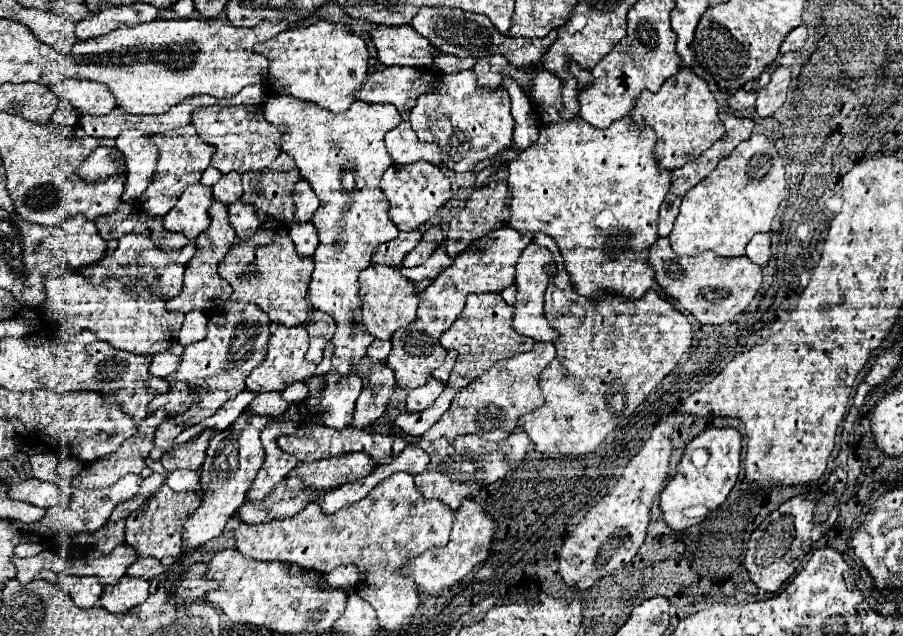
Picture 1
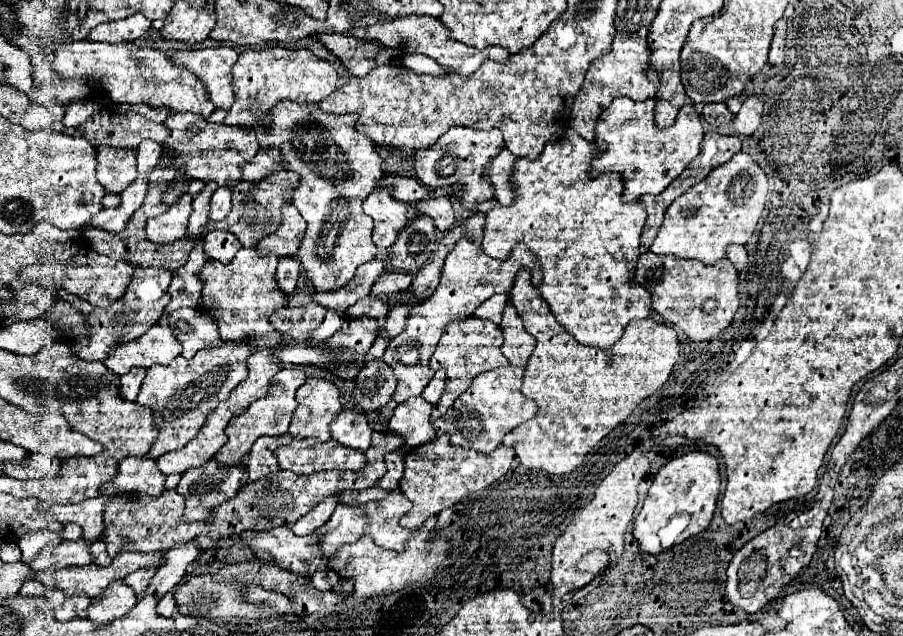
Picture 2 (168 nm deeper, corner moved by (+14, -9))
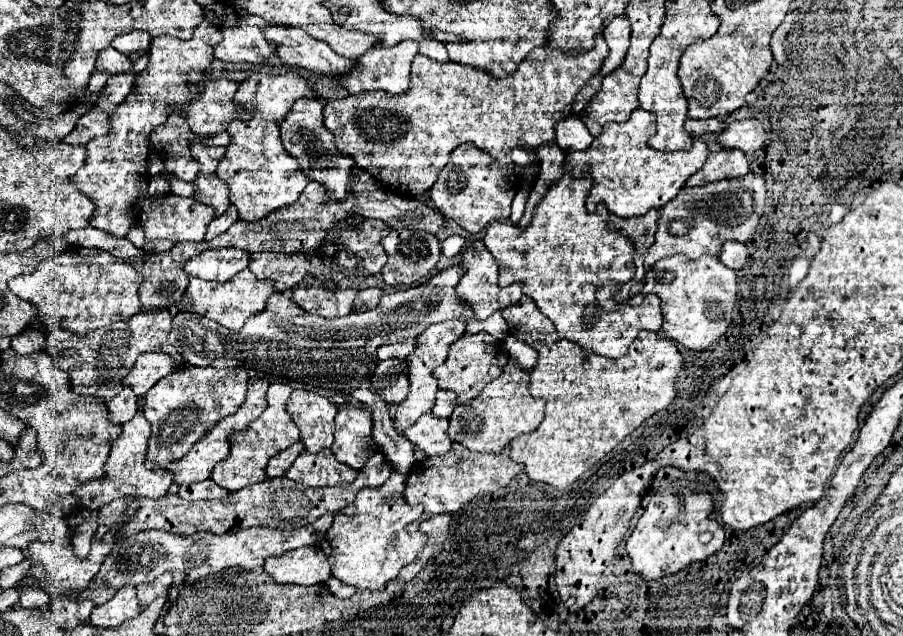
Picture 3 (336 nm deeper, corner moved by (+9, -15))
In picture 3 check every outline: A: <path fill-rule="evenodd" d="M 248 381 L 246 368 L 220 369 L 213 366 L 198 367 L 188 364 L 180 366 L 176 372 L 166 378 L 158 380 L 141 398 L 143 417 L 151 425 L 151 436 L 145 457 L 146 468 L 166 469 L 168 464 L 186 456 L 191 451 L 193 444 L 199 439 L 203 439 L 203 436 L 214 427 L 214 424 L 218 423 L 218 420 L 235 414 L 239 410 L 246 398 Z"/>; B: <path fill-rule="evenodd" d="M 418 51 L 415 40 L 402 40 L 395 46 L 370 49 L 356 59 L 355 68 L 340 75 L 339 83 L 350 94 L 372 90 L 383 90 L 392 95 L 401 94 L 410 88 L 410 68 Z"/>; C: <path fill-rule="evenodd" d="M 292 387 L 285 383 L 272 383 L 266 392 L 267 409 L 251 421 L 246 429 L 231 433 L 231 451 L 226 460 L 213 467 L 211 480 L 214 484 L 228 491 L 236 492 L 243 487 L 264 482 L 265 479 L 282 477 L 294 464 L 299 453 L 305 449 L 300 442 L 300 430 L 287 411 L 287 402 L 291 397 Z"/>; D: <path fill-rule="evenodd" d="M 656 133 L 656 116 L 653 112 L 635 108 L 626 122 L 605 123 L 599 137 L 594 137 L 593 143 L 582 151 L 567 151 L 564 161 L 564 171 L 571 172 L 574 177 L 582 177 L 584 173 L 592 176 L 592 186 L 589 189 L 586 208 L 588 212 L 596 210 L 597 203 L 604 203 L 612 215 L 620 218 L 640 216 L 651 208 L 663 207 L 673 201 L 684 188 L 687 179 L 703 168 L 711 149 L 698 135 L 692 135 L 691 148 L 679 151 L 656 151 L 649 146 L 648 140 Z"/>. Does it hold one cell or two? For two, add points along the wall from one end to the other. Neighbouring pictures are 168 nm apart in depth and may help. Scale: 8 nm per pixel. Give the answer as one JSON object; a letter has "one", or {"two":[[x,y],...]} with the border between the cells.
{"A":"one","B":"one","C":{"two":[[299,441],[295,441],[277,451],[266,462],[266,478]]},"D":"one"}

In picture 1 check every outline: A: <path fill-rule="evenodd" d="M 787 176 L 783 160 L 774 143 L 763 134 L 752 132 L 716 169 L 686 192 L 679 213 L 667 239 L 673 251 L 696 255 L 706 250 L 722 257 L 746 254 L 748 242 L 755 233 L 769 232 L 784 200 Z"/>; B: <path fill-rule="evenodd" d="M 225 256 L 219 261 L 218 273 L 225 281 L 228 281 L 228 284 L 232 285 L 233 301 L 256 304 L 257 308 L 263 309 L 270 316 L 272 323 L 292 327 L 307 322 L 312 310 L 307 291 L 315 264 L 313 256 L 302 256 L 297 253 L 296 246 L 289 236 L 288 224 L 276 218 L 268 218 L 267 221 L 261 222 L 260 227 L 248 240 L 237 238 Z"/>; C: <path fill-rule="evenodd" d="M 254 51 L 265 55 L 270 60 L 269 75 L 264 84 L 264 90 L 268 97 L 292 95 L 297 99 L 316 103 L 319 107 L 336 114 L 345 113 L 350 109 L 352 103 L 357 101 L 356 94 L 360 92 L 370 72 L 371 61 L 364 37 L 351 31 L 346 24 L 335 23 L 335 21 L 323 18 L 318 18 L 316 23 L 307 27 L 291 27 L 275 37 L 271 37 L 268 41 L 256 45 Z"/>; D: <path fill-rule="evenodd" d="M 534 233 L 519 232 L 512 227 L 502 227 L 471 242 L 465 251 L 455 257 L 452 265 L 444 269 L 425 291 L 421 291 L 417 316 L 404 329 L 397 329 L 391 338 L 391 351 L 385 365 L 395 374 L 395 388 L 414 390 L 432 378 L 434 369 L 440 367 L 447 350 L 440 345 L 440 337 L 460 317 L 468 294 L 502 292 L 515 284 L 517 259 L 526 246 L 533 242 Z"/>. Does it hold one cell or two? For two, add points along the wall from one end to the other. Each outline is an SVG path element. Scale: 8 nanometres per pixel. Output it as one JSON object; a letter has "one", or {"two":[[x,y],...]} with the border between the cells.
{"A":"one","B":"one","C":"one","D":"one"}

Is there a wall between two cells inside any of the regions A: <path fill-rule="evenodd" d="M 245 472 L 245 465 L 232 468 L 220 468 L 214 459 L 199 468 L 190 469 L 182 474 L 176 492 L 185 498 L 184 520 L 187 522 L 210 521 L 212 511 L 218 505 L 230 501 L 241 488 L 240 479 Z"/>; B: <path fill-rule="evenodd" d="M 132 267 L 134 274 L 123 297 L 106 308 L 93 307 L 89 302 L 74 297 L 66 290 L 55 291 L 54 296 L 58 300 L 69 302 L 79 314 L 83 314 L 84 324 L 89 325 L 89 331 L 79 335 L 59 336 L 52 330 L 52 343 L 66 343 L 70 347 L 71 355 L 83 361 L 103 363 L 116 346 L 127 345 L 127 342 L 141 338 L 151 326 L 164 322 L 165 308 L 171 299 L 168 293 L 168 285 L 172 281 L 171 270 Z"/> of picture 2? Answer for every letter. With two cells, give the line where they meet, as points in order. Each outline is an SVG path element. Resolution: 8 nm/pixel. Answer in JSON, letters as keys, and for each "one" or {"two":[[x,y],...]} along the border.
{"A":"one","B":"one"}

